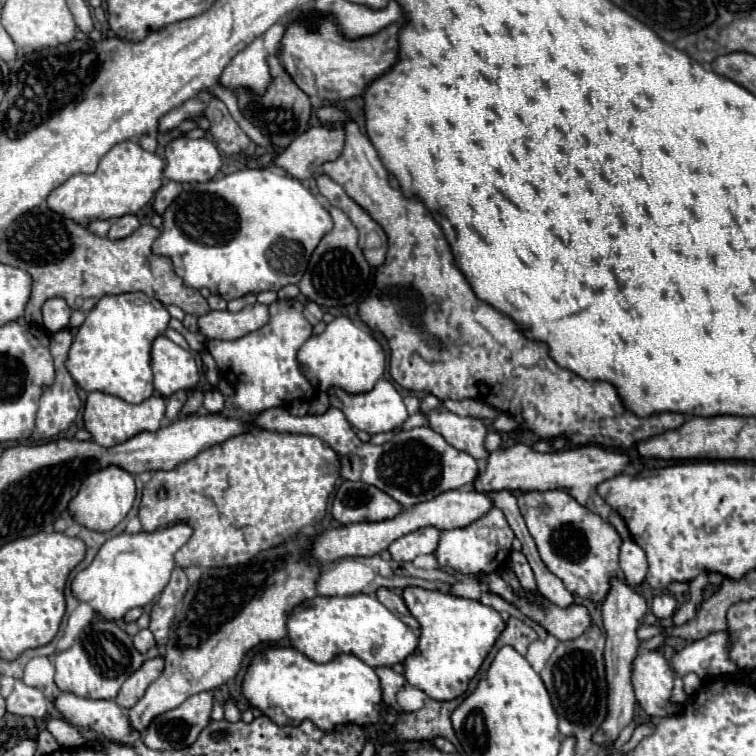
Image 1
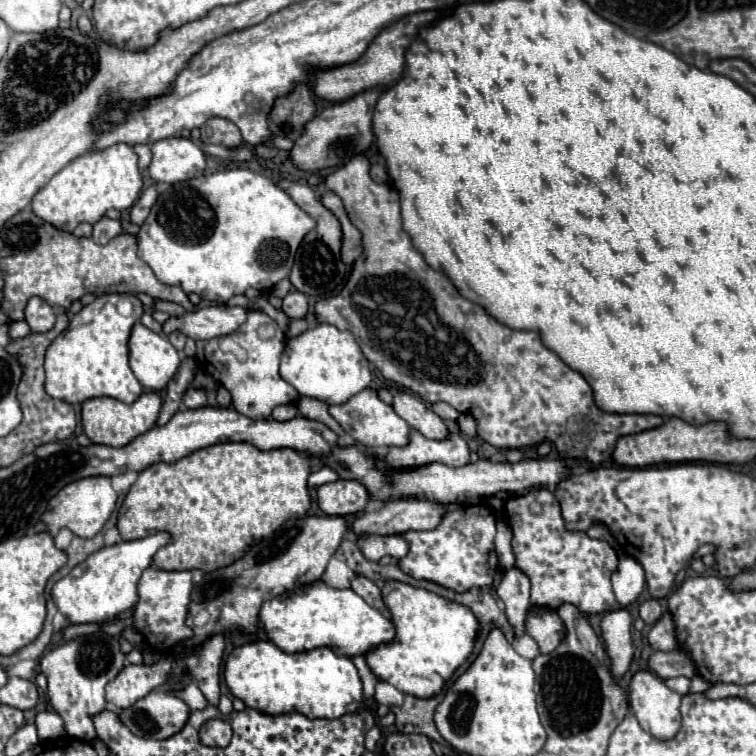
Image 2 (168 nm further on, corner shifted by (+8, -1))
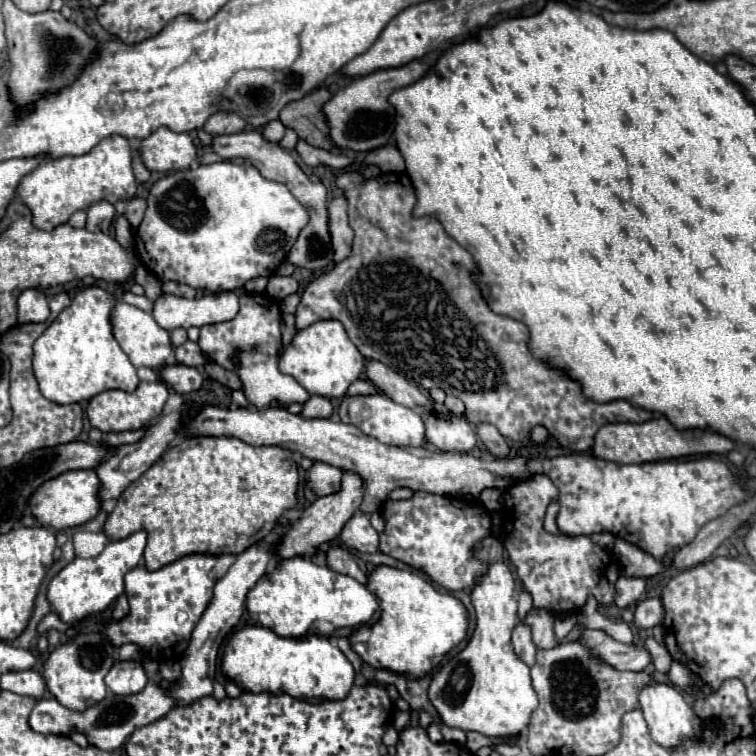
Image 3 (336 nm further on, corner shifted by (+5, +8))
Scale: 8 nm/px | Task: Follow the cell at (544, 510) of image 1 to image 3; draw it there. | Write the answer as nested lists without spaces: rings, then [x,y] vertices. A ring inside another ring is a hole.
[[[533,475],[533,479],[513,485],[505,491],[505,537],[503,545],[509,559],[517,567],[517,575],[533,597],[535,607],[551,611],[577,611],[593,595],[599,605],[609,605],[615,599],[615,579],[621,567],[611,551],[599,547],[587,535],[551,535],[543,529],[543,519],[549,503],[557,499],[557,487],[547,475]]]

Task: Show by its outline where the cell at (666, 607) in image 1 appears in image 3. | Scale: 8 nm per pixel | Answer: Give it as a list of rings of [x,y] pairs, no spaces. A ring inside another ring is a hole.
[[[647,597],[635,607],[635,625],[641,629],[651,629],[663,621],[665,609],[659,597]]]

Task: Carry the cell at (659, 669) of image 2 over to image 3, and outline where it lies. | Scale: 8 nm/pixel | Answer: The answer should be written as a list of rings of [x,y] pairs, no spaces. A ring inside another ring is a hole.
[[[585,629],[581,641],[591,649],[591,653],[603,657],[603,661],[621,671],[643,671],[647,665],[653,663],[653,657],[645,647],[619,643],[603,631]]]

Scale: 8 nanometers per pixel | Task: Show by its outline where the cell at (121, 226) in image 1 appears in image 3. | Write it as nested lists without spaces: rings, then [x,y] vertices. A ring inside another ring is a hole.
[[[99,201],[95,205],[91,205],[91,209],[87,209],[87,231],[103,231],[107,233],[109,227],[115,221],[115,207],[107,201]]]

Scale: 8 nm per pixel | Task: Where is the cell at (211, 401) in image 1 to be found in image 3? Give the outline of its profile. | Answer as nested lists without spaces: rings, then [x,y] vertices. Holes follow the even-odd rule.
[[[167,365],[167,369],[163,369],[161,377],[181,395],[195,393],[203,385],[203,375],[197,369],[183,367],[183,365]]]

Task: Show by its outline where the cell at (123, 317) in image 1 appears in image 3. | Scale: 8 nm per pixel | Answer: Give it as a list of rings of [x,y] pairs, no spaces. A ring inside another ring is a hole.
[[[87,287],[75,295],[71,305],[63,309],[43,337],[35,341],[33,371],[39,381],[39,391],[47,399],[59,405],[69,405],[79,403],[81,399],[89,401],[107,389],[137,389],[137,369],[131,365],[113,335],[111,313],[115,303],[117,299],[109,291],[101,287]]]

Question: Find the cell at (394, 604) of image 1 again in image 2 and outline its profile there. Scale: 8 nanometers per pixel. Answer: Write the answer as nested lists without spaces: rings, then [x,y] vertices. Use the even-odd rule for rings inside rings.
[[[356,574],[356,578],[352,578],[352,582],[350,582],[350,588],[352,588],[358,596],[362,596],[370,606],[374,606],[374,608],[380,610],[380,612],[386,612],[386,606],[384,606],[384,602],[382,602],[380,588],[378,588],[372,580],[368,580],[368,578]]]

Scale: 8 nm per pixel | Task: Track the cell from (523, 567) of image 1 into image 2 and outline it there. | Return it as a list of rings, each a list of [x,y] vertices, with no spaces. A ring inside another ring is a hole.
[[[512,568],[504,574],[496,592],[506,604],[506,616],[514,630],[514,638],[516,640],[522,638],[526,632],[524,620],[530,610],[530,580],[528,580],[528,576],[524,572],[520,572],[518,568]]]

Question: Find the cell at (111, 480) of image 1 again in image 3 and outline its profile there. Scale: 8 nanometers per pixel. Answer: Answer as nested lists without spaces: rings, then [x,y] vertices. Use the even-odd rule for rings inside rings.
[[[67,471],[51,481],[45,481],[35,491],[35,497],[31,497],[29,507],[37,517],[37,521],[41,521],[45,527],[51,527],[55,531],[81,527],[87,521],[95,519],[97,513],[101,511],[99,489],[101,489],[101,481],[95,471]]]

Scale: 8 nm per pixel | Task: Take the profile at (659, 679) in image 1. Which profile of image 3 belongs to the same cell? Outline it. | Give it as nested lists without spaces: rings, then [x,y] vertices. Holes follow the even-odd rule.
[[[669,683],[645,685],[639,693],[639,705],[641,705],[641,711],[645,715],[651,737],[663,747],[675,747],[675,745],[681,745],[681,741],[687,737],[701,735],[701,727],[703,727],[701,719],[695,715],[695,711],[685,701],[685,697],[677,691],[675,685],[669,685]]]

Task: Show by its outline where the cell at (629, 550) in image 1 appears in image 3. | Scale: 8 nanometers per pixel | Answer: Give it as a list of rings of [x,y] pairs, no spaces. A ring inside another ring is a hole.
[[[619,575],[619,579],[615,581],[615,589],[617,589],[617,595],[615,595],[617,607],[635,605],[645,593],[645,579]]]

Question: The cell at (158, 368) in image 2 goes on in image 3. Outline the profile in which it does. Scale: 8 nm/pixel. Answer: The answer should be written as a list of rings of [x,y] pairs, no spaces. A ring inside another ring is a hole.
[[[119,301],[115,305],[115,309],[113,309],[111,321],[113,321],[113,329],[115,329],[117,343],[127,353],[129,361],[135,367],[149,367],[153,371],[161,371],[167,365],[167,359],[169,359],[169,355],[173,351],[171,333],[165,331],[163,327],[159,327],[151,313],[145,313],[145,311],[137,309],[137,307],[133,307],[133,305],[127,305],[127,303]]]

